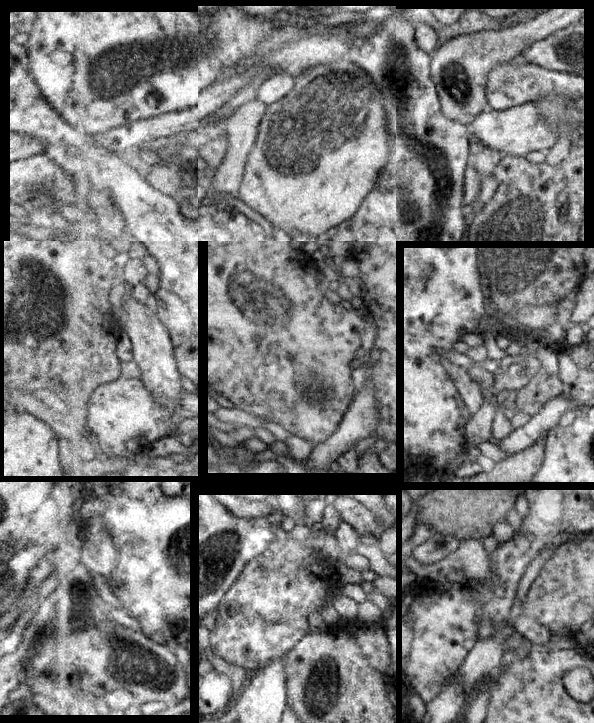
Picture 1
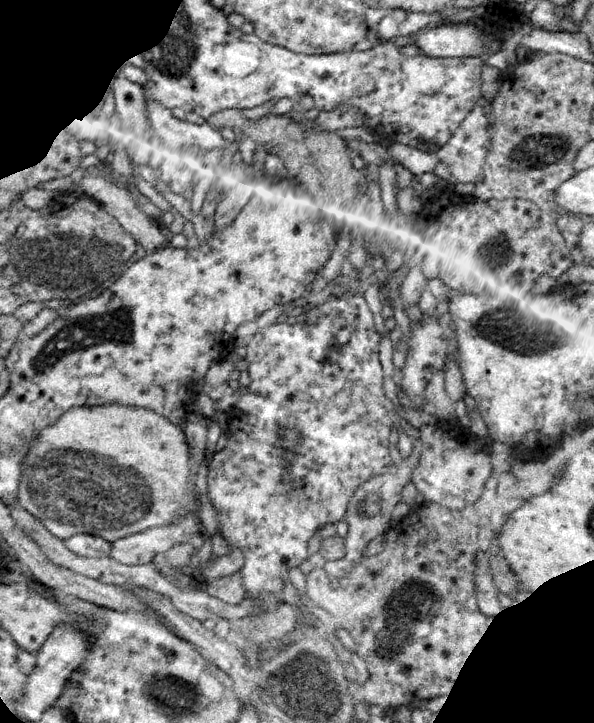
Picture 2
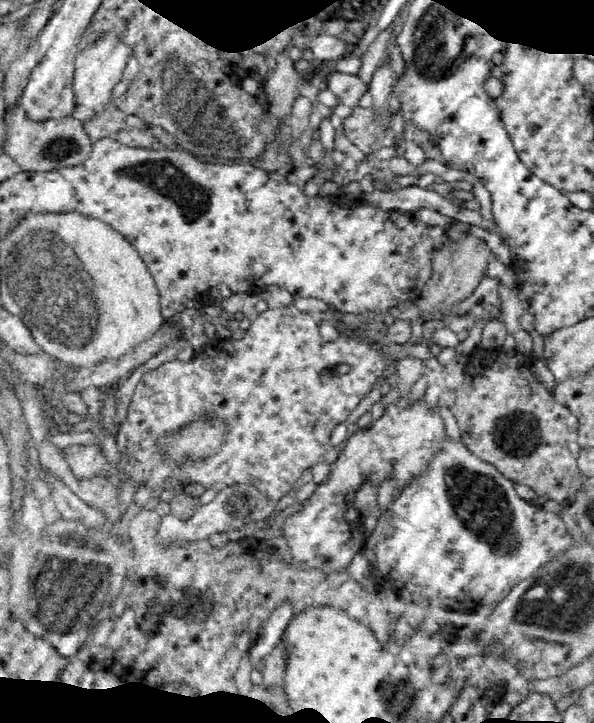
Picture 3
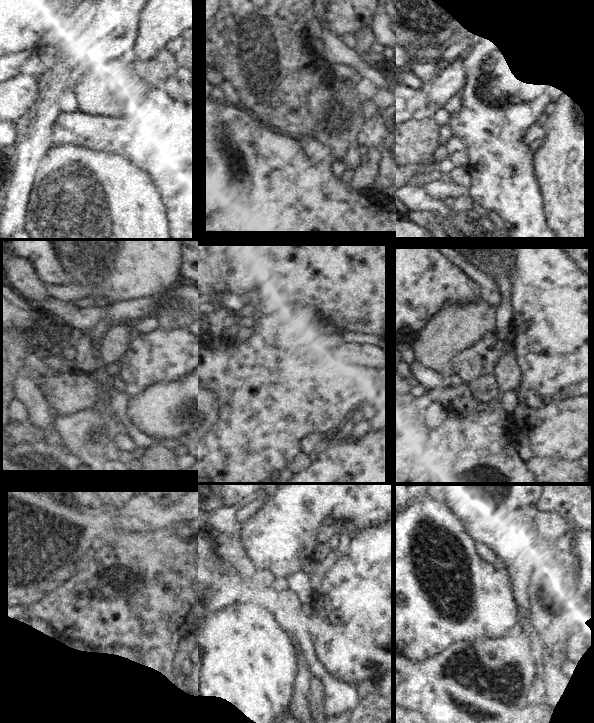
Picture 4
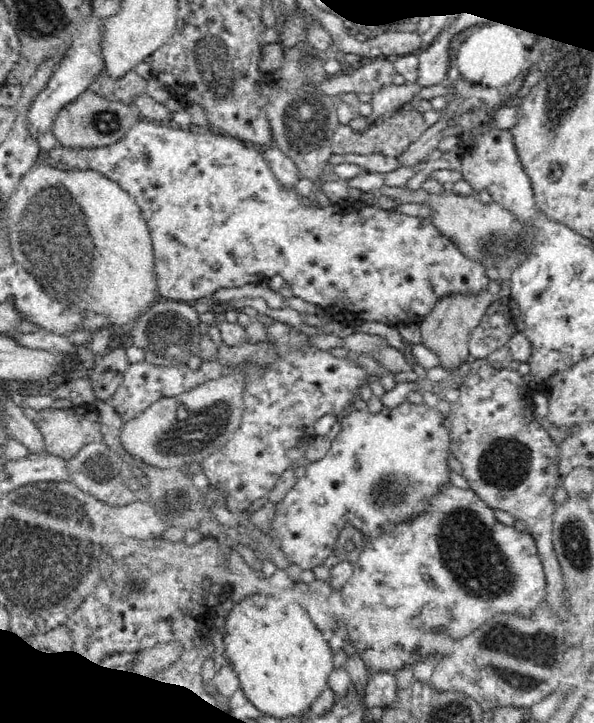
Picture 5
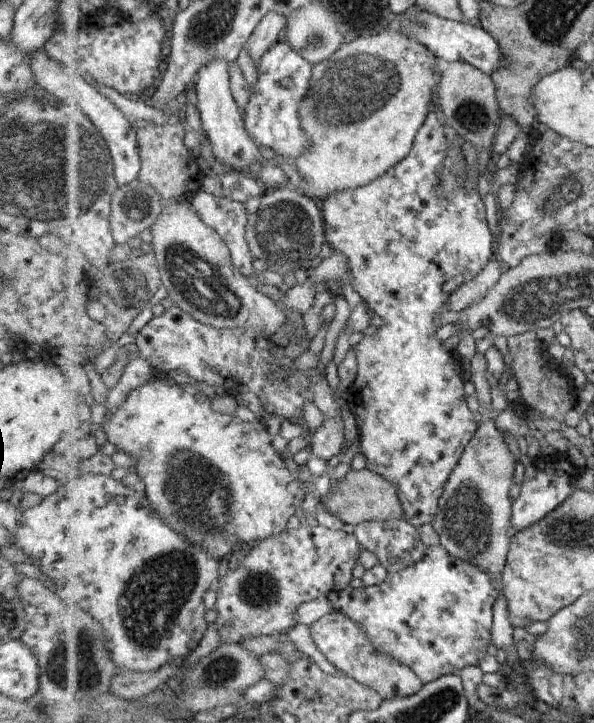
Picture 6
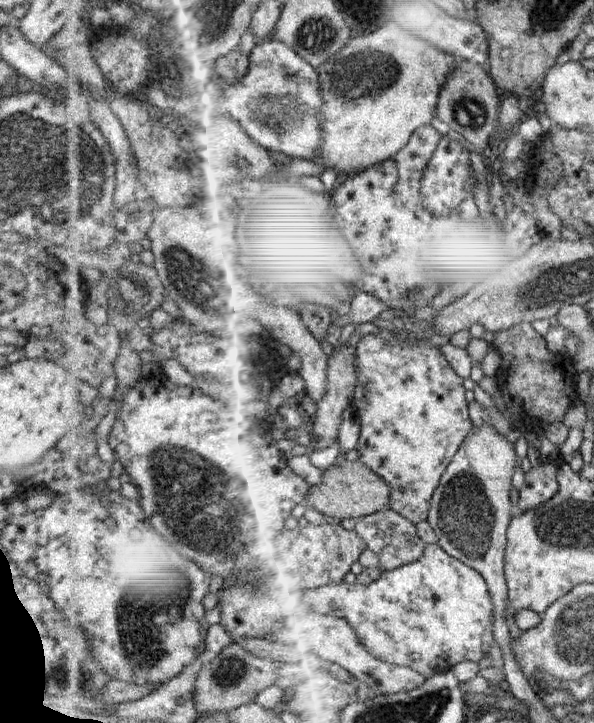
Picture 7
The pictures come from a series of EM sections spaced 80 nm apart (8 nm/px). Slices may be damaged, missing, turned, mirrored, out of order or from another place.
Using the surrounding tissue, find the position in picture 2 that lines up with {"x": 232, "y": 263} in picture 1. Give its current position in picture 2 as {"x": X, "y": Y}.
{"x": 276, "y": 477}

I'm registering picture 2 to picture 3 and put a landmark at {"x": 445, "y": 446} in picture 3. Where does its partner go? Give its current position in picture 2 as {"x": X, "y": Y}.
{"x": 468, "y": 317}

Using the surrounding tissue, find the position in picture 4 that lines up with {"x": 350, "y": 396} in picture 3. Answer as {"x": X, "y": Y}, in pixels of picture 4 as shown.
{"x": 333, "y": 417}

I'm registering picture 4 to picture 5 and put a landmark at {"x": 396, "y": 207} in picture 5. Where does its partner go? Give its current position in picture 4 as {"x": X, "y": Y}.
{"x": 401, "y": 211}

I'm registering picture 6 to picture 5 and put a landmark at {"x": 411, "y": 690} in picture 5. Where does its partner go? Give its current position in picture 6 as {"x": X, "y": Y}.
{"x": 16, "y": 567}

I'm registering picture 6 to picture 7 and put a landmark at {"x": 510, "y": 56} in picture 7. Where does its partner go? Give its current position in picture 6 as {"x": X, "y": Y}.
{"x": 511, "y": 61}

